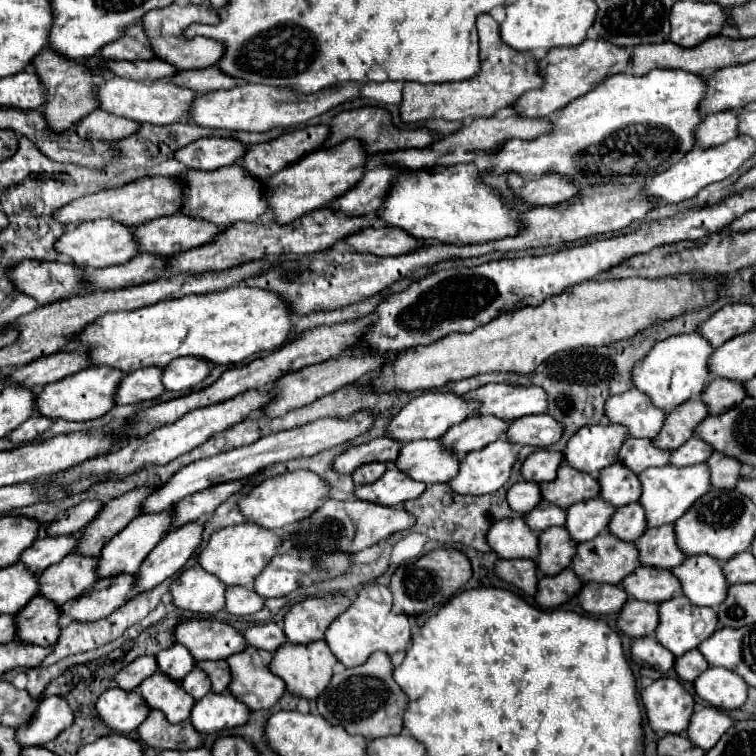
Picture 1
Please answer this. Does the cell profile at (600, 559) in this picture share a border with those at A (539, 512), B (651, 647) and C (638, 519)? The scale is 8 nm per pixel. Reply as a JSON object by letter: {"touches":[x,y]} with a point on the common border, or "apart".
{"A":"apart","B":"apart","C":{"touches":[618,537]}}

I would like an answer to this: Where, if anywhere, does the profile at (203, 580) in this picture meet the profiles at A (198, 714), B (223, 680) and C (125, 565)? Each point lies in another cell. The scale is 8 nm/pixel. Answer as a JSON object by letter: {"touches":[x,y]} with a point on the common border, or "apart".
{"A":"apart","B":"apart","C":"apart"}

